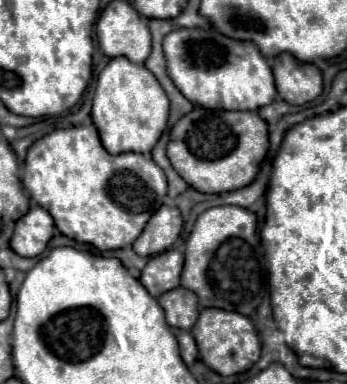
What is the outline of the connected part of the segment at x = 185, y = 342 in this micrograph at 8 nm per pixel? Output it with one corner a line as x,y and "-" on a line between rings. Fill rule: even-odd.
178,329
176,339
178,339
178,345
180,345
180,355
182,355
184,363
192,365
198,359
198,347
196,347
196,341
194,341
192,333

